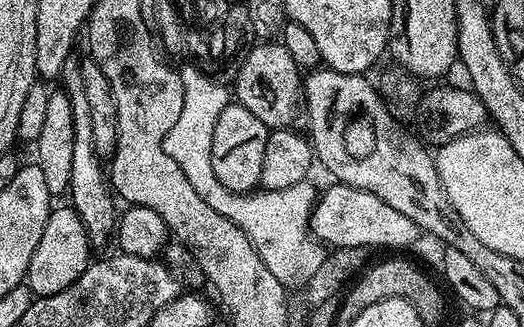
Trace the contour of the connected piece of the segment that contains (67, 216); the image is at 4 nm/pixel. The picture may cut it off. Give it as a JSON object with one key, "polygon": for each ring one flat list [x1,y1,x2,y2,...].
{"polygon":[[57,205,46,220,46,228,42,228,42,240,38,240,38,248,34,248,34,256,30,256,30,264,26,275,26,285,33,295,47,296,62,292,74,280,84,275,84,269,90,265,90,243,88,233,71,205]]}

